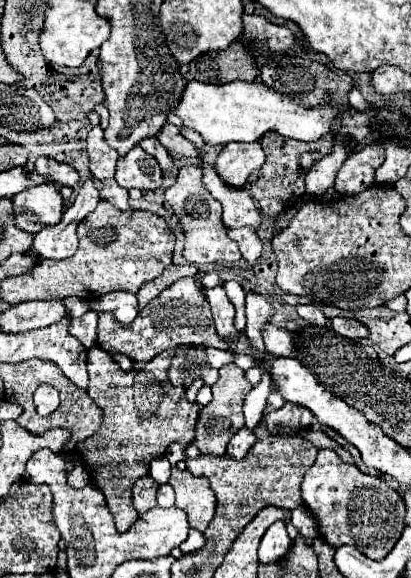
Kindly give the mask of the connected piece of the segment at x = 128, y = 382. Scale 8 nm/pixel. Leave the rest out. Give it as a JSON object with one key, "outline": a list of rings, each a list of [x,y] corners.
{"outline":[[[94,346],[88,350],[88,394],[102,408],[102,426],[94,436],[78,442],[74,450],[88,466],[94,484],[104,492],[110,512],[116,514],[116,528],[120,532],[126,532],[138,520],[132,504],[136,480],[148,474],[150,462],[164,456],[170,444],[190,444],[196,434],[194,426],[200,408],[186,400],[186,390],[166,384],[166,368],[172,356],[174,350],[166,350],[150,362],[134,364],[134,370],[126,374],[102,348]]]}

